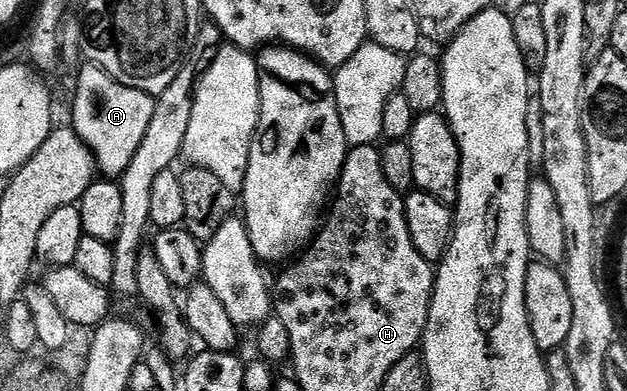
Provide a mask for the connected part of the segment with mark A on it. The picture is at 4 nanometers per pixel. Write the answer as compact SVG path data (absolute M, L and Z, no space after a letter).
M84 63L76 77L76 94L72 97L72 121L70 128L82 139L82 143L96 161L96 168L105 178L119 178L130 165L150 118L154 115L156 97L134 87L118 83L106 71L91 63Z

